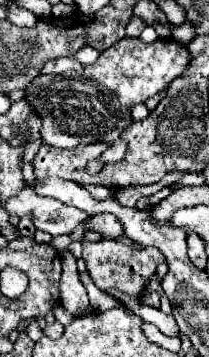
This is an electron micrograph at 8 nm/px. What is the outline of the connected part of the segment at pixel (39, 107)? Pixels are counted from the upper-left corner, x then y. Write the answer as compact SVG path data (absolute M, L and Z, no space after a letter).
M123 38L117 44L103 50L97 62L83 68L83 72L63 72L63 74L39 74L27 88L25 100L31 104L33 112L43 120L41 126L41 140L53 148L75 148L79 144L93 144L93 142L115 142L123 128L131 124L127 118L129 110L145 102L147 98L155 96L155 92L167 88L171 80L183 74L187 68L187 48L177 44L175 40L163 42L155 40L153 44L145 44L141 38Z

